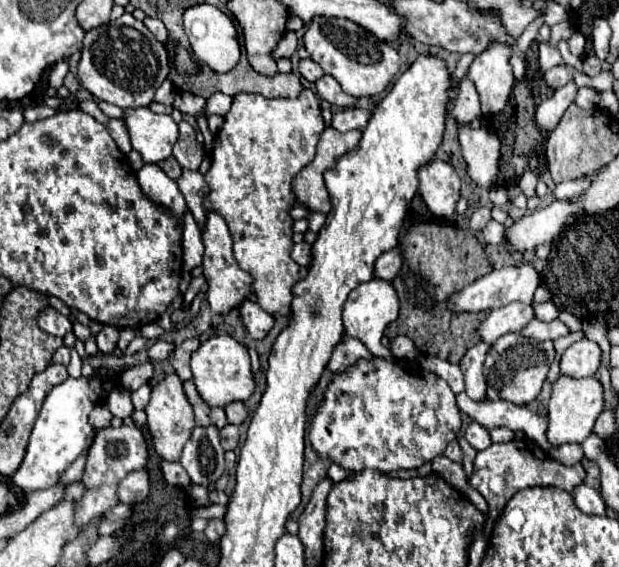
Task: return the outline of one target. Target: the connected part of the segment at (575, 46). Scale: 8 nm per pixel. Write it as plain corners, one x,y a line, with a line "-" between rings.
576,31
575,34
571,36
571,40
567,41
569,50
571,50
571,54
581,58
581,56
583,56
585,53
586,42
585,36
581,32

